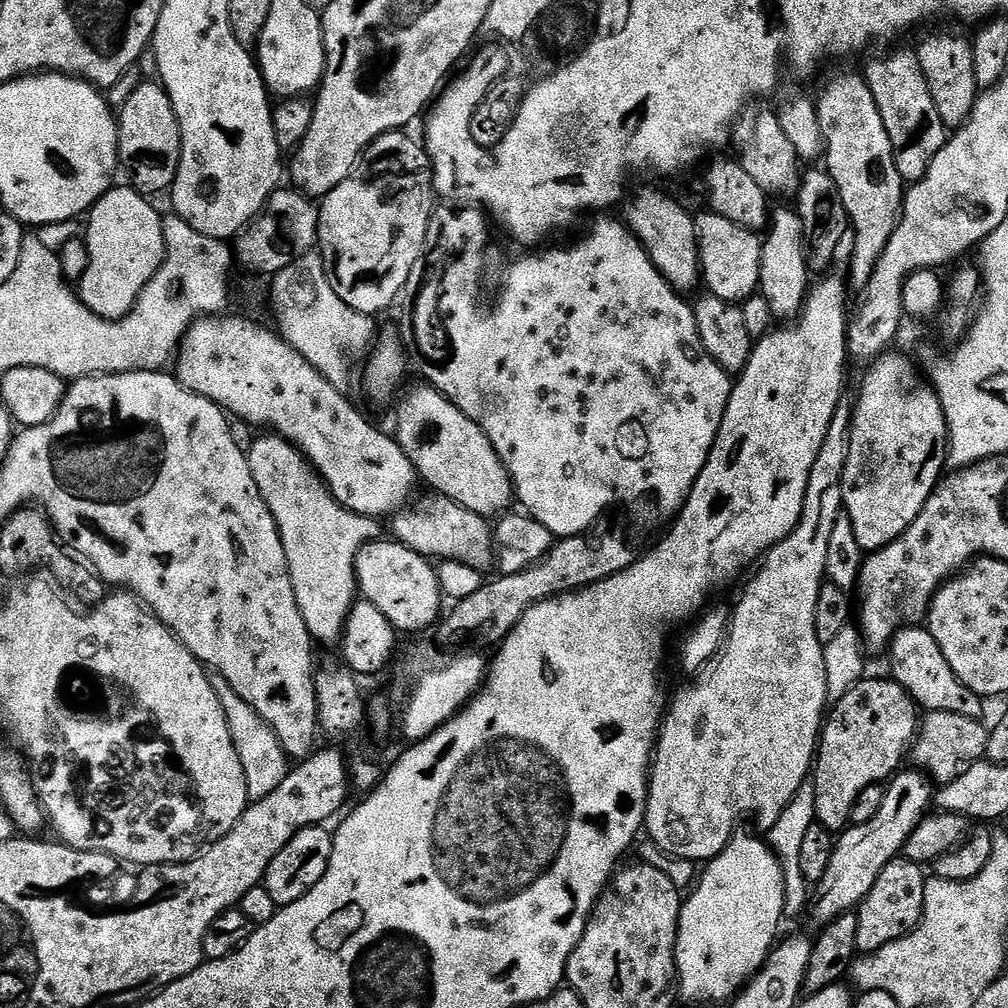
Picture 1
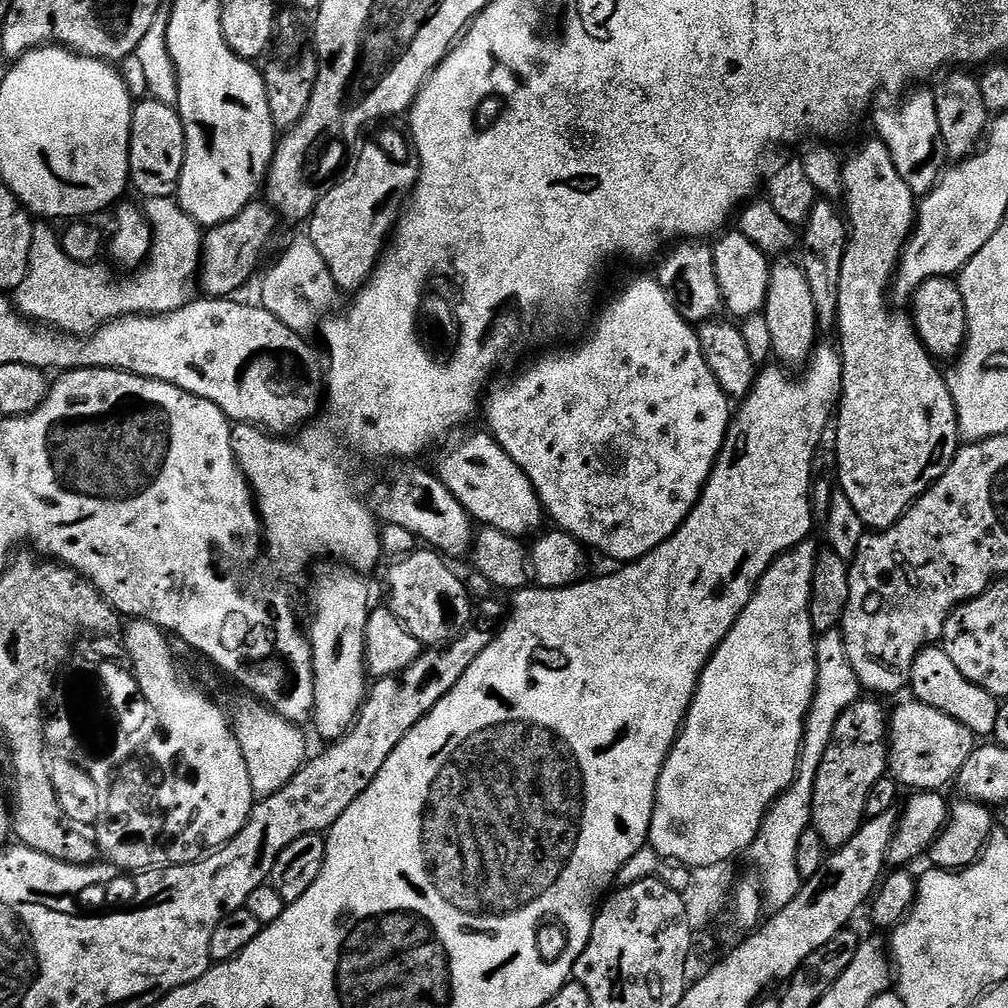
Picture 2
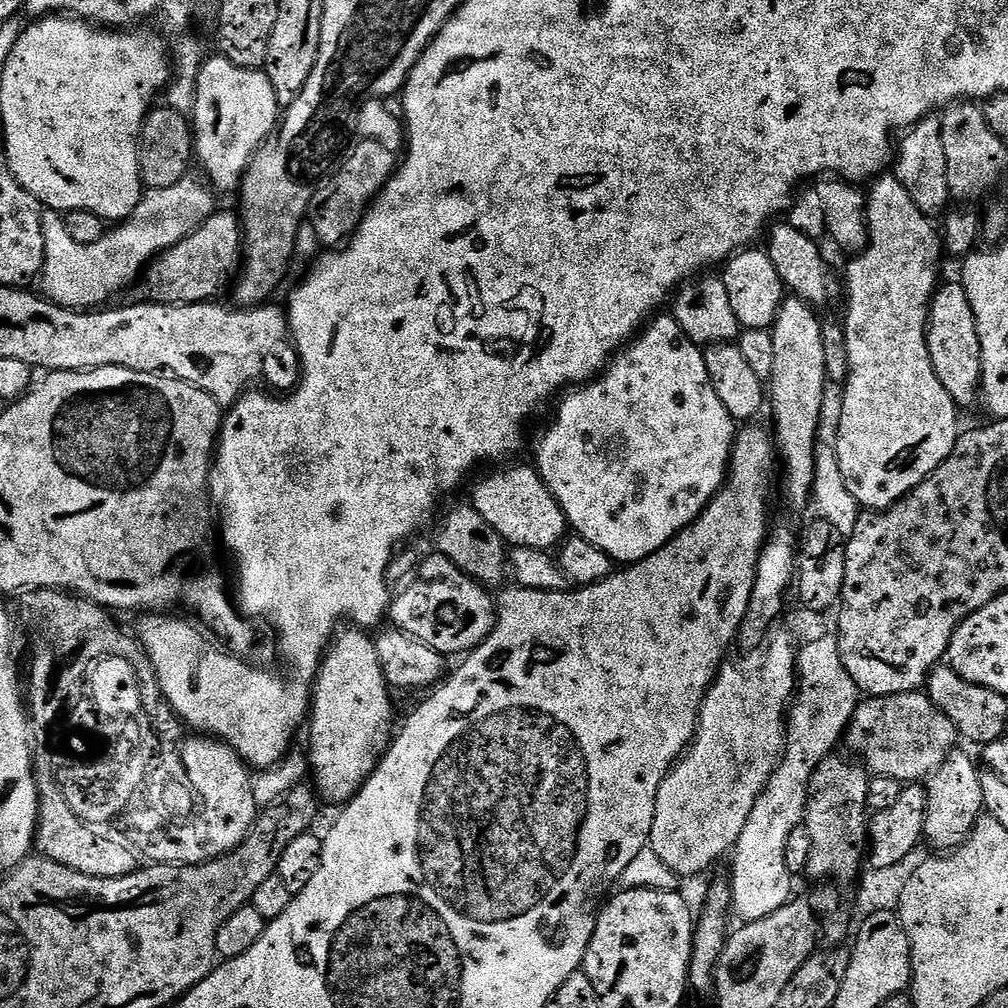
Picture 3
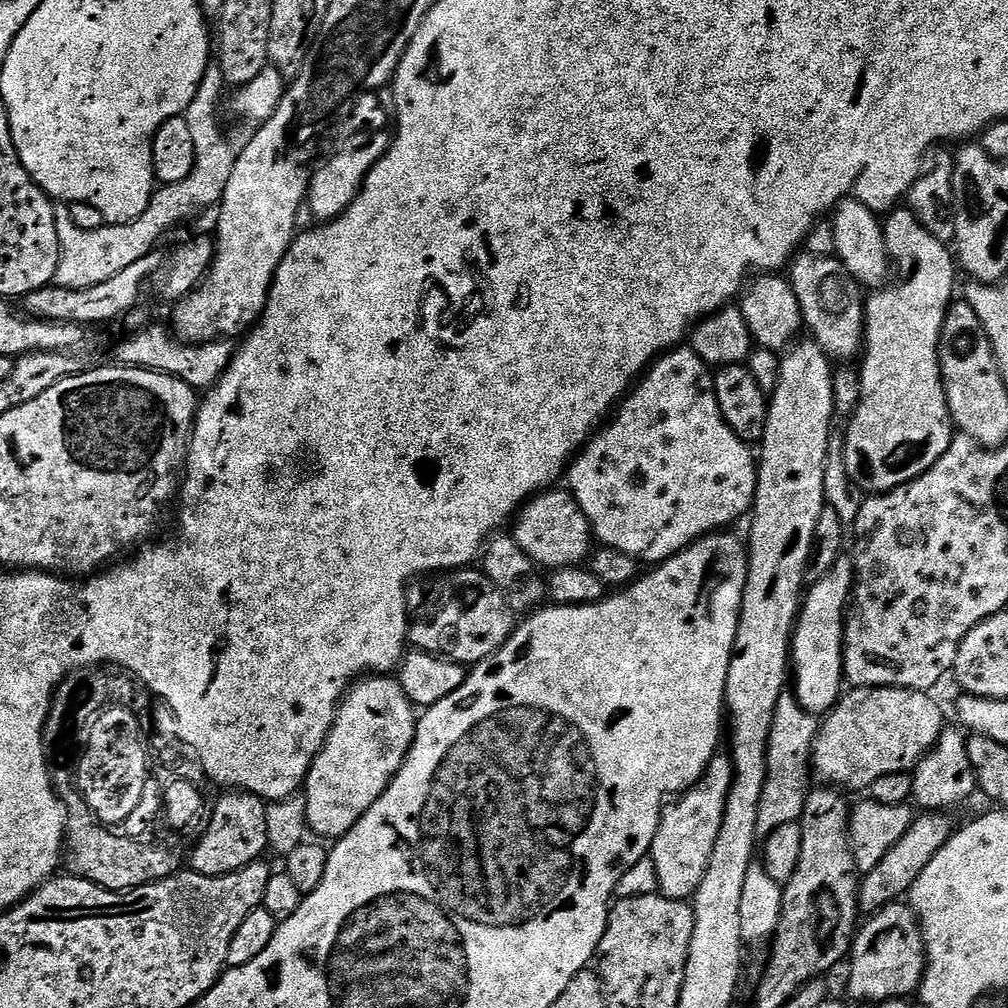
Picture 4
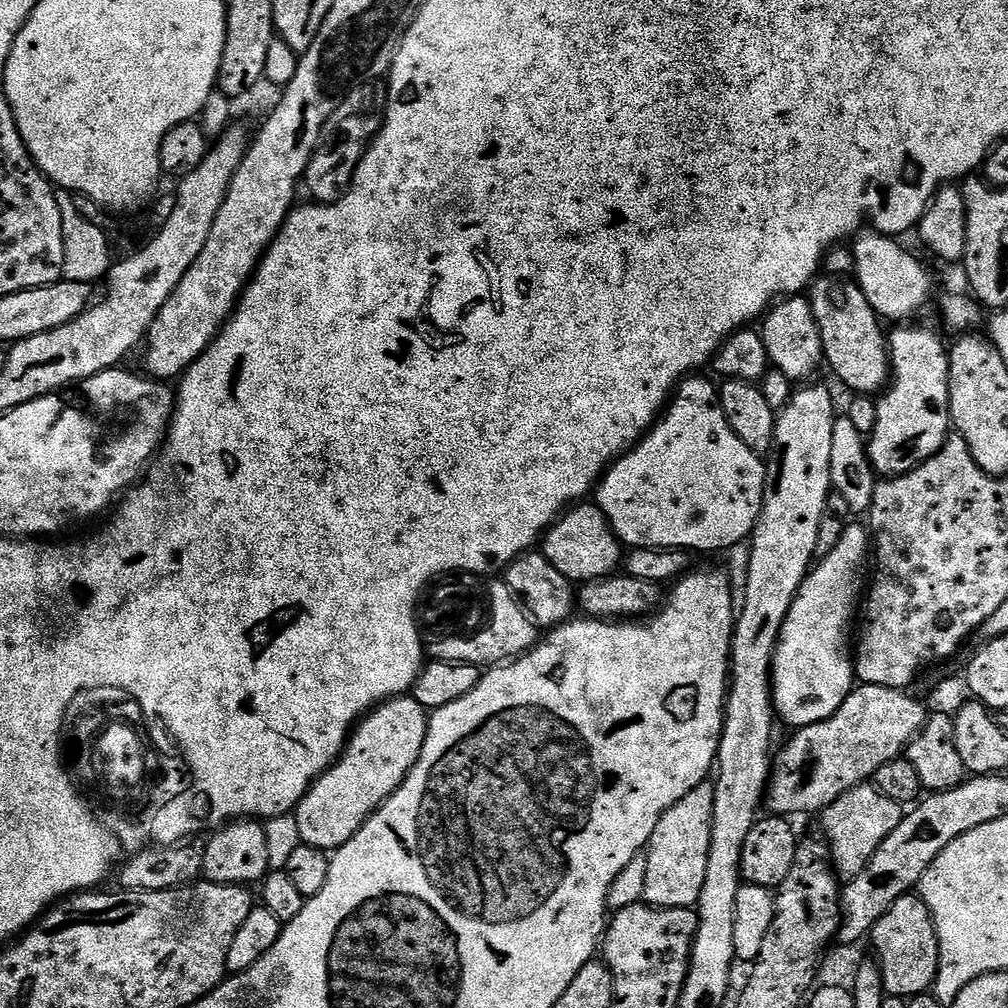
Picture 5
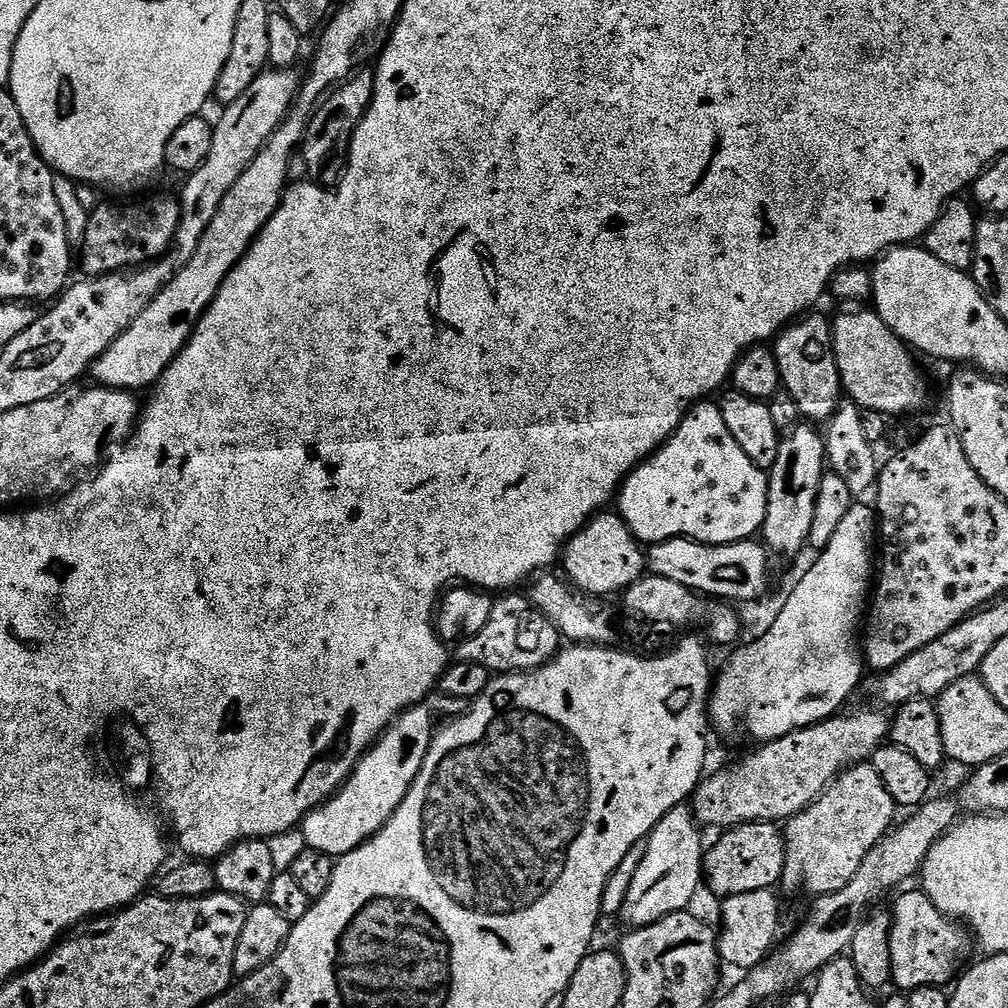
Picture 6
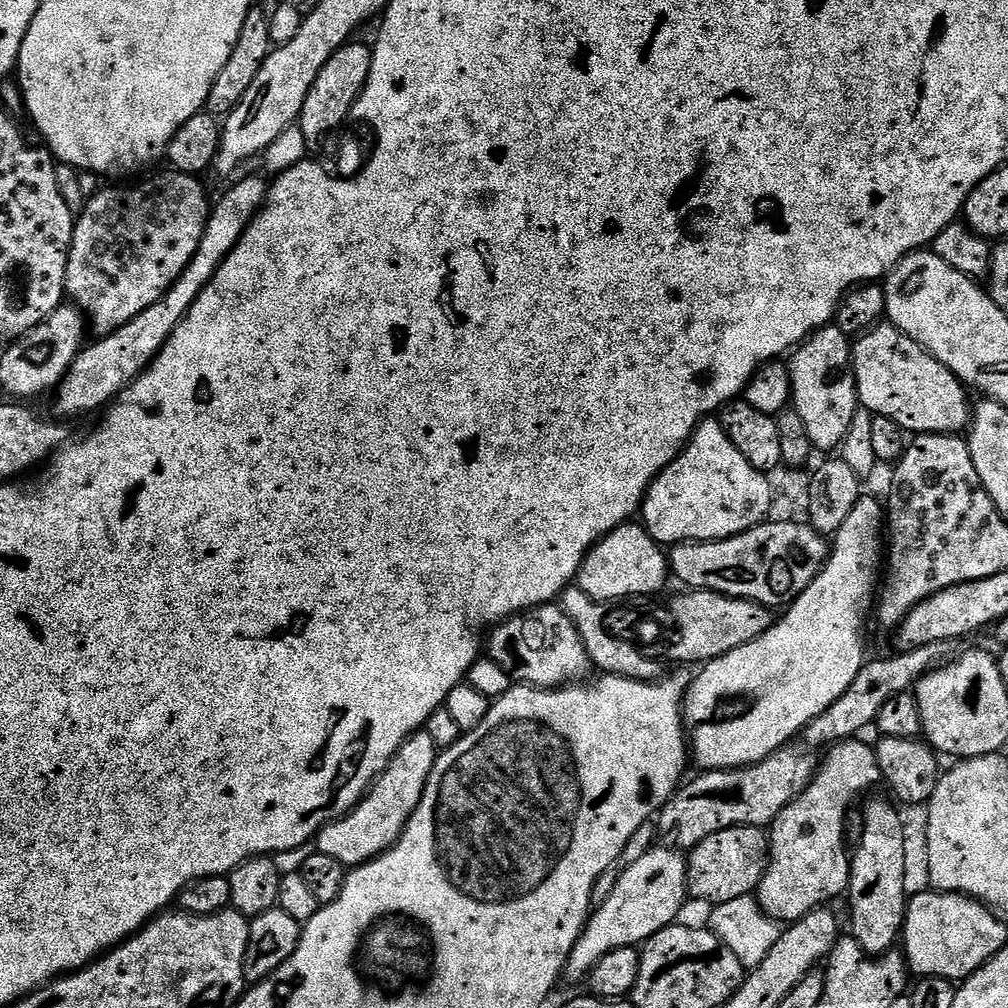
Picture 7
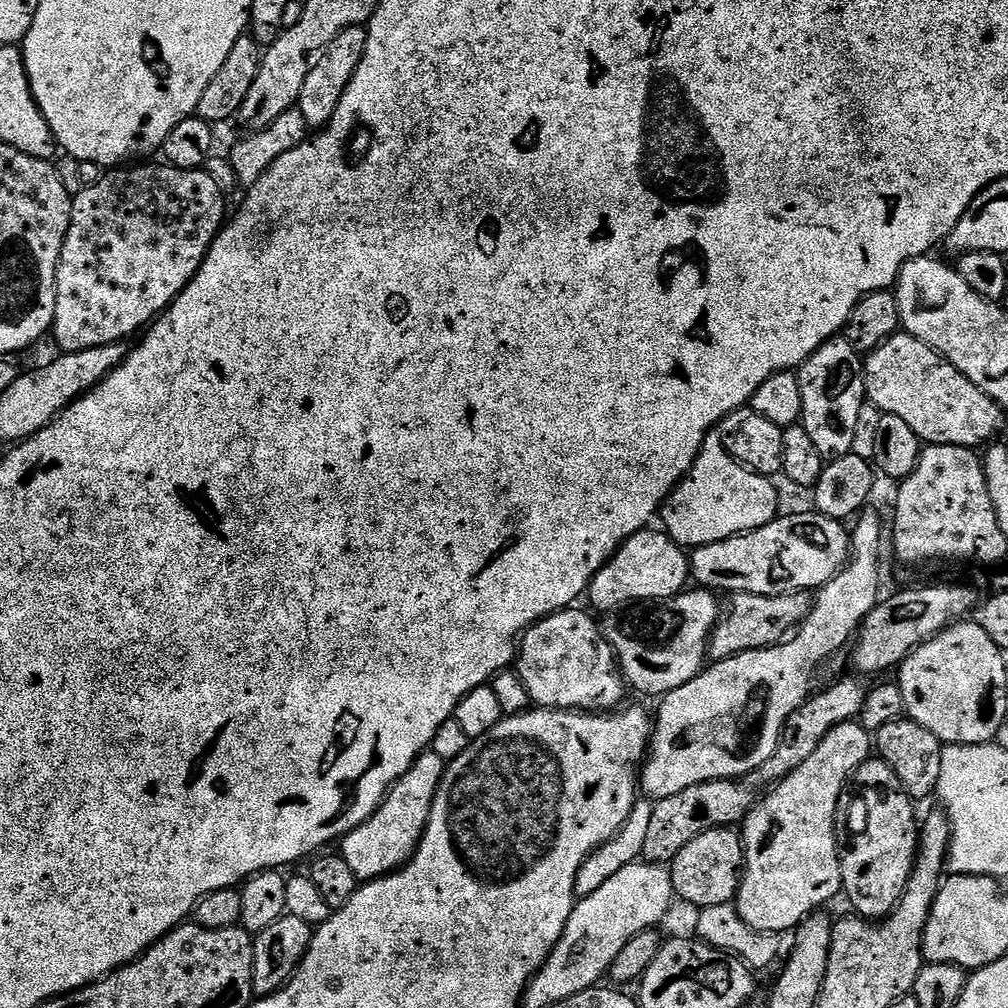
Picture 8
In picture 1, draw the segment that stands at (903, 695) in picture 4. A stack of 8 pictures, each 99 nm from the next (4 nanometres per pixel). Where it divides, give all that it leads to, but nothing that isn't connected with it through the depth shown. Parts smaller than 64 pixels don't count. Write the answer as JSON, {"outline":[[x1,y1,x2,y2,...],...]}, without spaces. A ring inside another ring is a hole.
{"outline":[[928,712,920,721,916,743,910,749,910,760,929,780,943,786,958,778,972,764,985,759,988,750,989,729,974,718,962,718,962,714]]}

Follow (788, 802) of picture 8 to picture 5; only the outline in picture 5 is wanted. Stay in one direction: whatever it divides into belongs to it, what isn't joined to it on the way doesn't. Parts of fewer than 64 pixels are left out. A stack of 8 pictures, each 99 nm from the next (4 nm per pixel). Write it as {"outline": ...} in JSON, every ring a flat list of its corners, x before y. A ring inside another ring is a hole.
{"outline":[[871,783,850,789,824,809,822,836,830,845,830,859,837,877,844,882,858,878,858,874,866,870,870,858,874,858,878,846,882,846,882,842,886,842,886,838,894,834,894,826,898,826,905,814,901,804,886,798,886,794,879,792]]}

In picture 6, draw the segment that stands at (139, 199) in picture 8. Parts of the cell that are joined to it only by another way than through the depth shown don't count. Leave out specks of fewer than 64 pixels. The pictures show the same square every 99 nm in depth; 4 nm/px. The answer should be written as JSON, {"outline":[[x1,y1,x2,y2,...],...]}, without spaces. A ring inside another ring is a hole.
{"outline":[[156,196,153,200,140,200,137,204,101,203,90,213,82,237,84,268,89,277,99,278,135,270,167,254,176,238,180,225,179,199]]}

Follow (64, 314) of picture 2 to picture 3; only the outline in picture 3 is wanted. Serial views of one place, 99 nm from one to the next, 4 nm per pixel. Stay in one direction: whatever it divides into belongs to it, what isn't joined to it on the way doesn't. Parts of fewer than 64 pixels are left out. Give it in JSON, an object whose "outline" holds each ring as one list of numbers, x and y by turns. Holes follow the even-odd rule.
{"outline":[[186,178,166,188,147,189,128,219,117,223,113,232,112,229,105,231,102,242,94,242,91,246,78,246,78,242,70,238,61,213,42,211,46,254,38,285,43,299,73,310,96,310,107,305,111,296,118,295,135,276,137,279,160,253,182,242,182,238,217,211,213,189,203,179,192,179]]}

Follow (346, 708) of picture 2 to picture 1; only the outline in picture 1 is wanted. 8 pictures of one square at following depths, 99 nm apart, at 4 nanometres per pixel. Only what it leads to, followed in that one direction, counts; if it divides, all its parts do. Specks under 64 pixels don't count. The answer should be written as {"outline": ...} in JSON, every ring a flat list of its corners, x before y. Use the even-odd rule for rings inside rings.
{"outline":[[257,436,260,437,257,440,255,437,246,449,250,474,254,474,254,483,276,519,302,622,306,622,313,641,337,643,346,631,352,605,358,599,356,559,364,544,381,535,381,521,358,516,342,507,304,453,283,436]]}

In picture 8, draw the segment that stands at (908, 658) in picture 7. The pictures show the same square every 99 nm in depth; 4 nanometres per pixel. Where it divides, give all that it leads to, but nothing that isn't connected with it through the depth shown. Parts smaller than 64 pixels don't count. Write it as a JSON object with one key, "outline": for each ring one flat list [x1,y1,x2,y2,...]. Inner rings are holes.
{"outline":[[851,675,842,677,837,684,832,684,829,688,822,689,823,687,821,687,819,691,809,696,805,704,798,706,798,710,794,710,794,714,790,714,780,745,776,747,774,754,770,754,770,758,766,758,766,762,762,762,762,766,758,766,758,770,754,770,746,777,749,785,775,786,779,784,794,770,798,770,798,766,802,766,802,762,806,762,806,758,810,758,810,754,814,754,814,750,818,748,818,742,822,742,822,738,826,738,826,734,830,734,830,730,834,730,834,726,842,726,859,717,860,712,864,709,870,684,864,681,867,679,861,678,859,675]]}

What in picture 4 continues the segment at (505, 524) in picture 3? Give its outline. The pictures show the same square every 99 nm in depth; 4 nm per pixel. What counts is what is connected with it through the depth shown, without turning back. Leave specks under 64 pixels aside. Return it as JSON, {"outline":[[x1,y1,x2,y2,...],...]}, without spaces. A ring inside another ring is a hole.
{"outline":[[556,486,533,496,515,513,510,528,510,534,521,550,544,570,583,565,594,551,592,527,586,514,582,514,571,491,561,488]]}

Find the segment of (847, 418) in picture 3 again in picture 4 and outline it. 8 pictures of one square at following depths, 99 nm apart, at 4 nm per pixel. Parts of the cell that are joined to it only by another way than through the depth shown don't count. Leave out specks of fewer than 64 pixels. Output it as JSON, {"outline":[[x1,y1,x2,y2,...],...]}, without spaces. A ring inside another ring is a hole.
{"outline":[[897,206,891,209,887,213,882,227,888,258,894,265,894,276,897,276,897,280,894,281,895,279,893,279,891,281,891,284,893,283,892,288,888,288,889,286,877,287,873,291,876,293,872,297,869,295,864,305,864,347,862,349,862,359,858,364,860,381,862,382,862,398,857,404,856,412,847,421,848,432,843,433,846,474,850,474,852,481,865,494,883,494,902,486,906,482,910,482,914,478,918,478,923,472,930,470,930,466,934,466,934,462,938,462,938,458,942,458,942,454,946,454,954,435,952,415,948,409,943,378,940,375,939,342,940,335,943,332,944,319,946,319,948,309,954,303,954,297,956,296,954,294,956,292,956,272,958,276,958,261,953,249,949,245,942,243,938,238,934,238,934,234,930,234,930,230,926,230,926,226,922,226,922,222,918,222,918,218,906,206]]}

